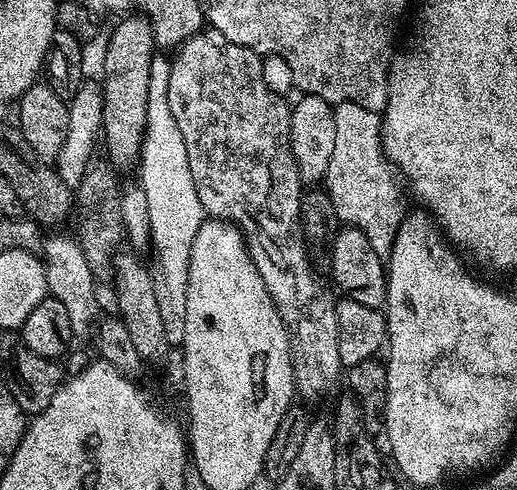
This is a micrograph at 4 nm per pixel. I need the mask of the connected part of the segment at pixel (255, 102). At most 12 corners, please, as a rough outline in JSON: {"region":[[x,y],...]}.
{"region":[[180,43],[169,109],[291,337],[295,389],[344,370],[299,220],[291,107],[255,51]]}

